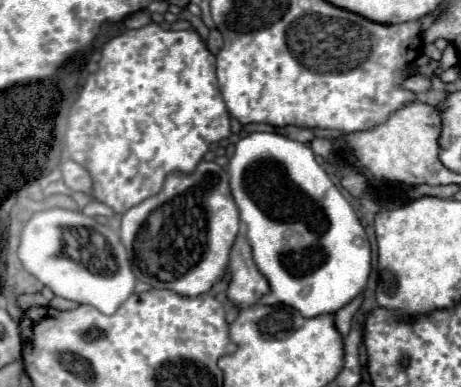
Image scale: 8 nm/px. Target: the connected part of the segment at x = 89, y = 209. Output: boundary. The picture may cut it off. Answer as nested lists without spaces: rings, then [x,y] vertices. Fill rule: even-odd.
[[[90,201],[90,203],[82,209],[82,213],[84,213],[84,215],[88,215],[88,217],[96,217],[96,215],[112,217],[112,215],[114,215],[114,211],[112,211],[108,205],[100,203],[100,201]]]

